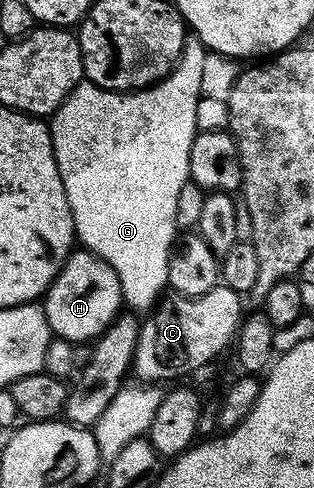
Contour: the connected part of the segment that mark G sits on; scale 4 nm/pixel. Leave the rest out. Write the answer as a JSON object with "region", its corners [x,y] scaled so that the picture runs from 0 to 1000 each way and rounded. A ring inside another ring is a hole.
{"region":[[[621,74],[589,76],[570,127],[513,168],[494,168],[487,176],[465,176],[452,184],[385,189],[379,184],[328,184],[322,176],[306,176],[299,170],[271,164],[236,180],[236,189],[223,189],[217,203],[185,219],[178,232],[162,236],[159,242],[172,320],[185,336],[185,352],[197,361],[197,377],[210,385],[210,410],[223,418],[223,434],[242,461],[252,502],[264,510],[290,512],[296,520],[309,520],[315,529],[338,533],[338,541],[350,541],[350,549],[363,549],[395,600],[395,627],[420,639],[481,637],[500,625],[513,605],[525,600],[525,596],[519,598],[522,586],[529,594],[541,578],[541,539],[554,529],[554,498],[567,488],[554,426],[567,426],[567,393],[580,393],[580,385],[605,369],[599,363],[605,295],[631,273],[624,240],[634,238],[637,213],[643,215],[643,148],[662,111],[666,105],[640,90],[634,78]]]}

